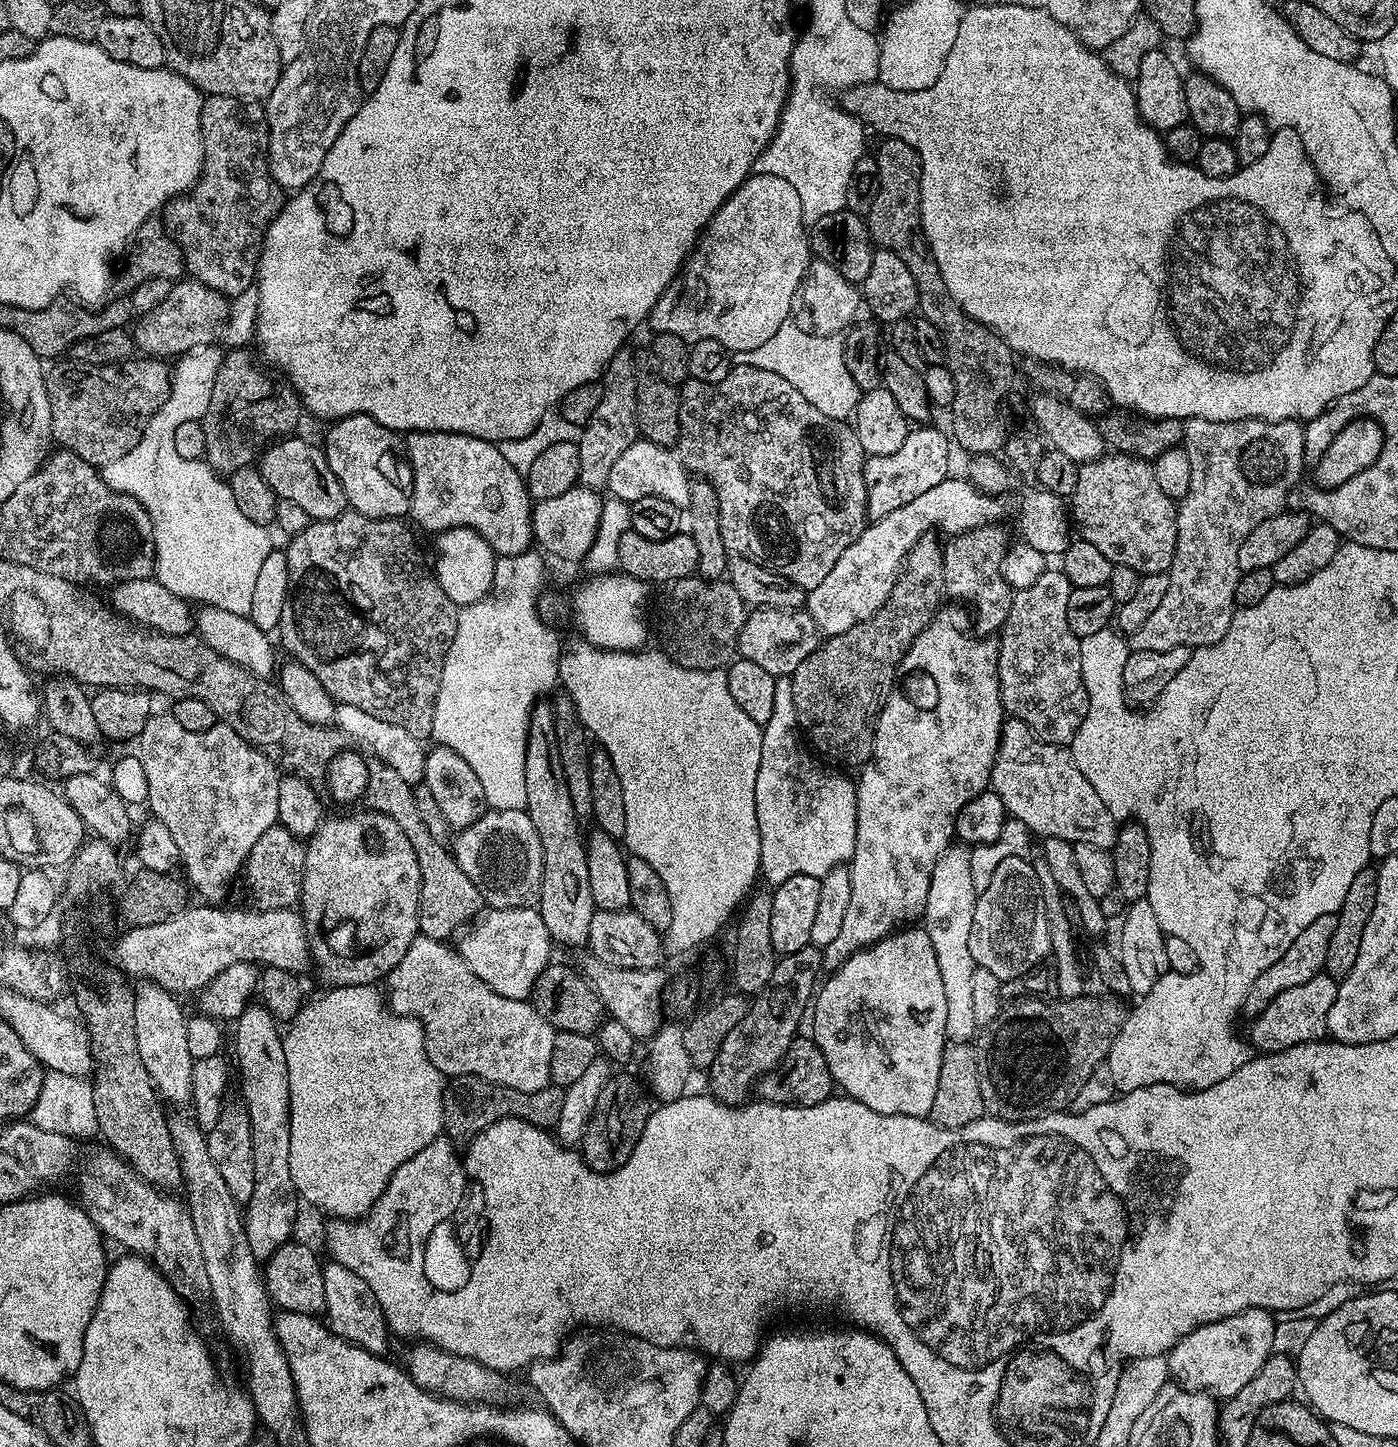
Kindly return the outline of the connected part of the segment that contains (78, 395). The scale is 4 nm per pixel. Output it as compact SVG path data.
M133 358L118 364L60 363L64 362L53 363L44 377L52 411L52 439L61 449L78 454L97 466L115 462L130 453L138 445L150 418L171 392L173 369L160 358Z

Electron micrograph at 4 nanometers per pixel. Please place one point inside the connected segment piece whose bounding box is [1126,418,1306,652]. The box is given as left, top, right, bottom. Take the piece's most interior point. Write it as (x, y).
(1241, 472)

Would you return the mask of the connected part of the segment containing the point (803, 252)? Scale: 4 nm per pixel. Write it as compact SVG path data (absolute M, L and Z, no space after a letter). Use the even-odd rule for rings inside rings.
M753 174L748 176L742 182L742 186L738 186L738 190L734 190L734 194L730 194L730 198L726 198L726 202L722 202L722 206L710 218L710 222L701 232L700 239L697 240L692 253L688 255L688 259L680 267L680 273L670 282L667 290L660 295L658 302L654 302L652 313L648 315L647 319L647 323L652 324L651 331L653 333L674 334L692 346L702 339L714 339L715 342L720 343L724 349L732 354L758 350L758 346L770 342L770 338L774 338L774 334L778 334L778 330L783 324L789 323L796 292L800 289L800 283L804 280L804 275L808 272L808 266L814 259L812 248L808 244L808 229L809 225L802 214L802 202L799 201L794 186L790 186L790 182L786 182L786 178L778 178L775 174Z

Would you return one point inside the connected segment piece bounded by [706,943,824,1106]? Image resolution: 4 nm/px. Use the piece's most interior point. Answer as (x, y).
(759, 1042)

